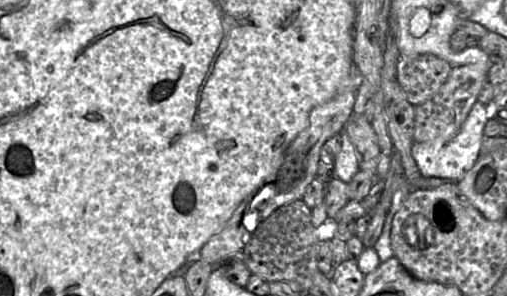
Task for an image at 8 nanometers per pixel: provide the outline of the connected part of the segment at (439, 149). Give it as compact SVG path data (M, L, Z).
M479 101L475 102L462 128L451 141L444 144L431 141L413 143L411 154L422 176L445 178L457 182L472 169L480 157L484 127L489 119L486 106L487 104Z

